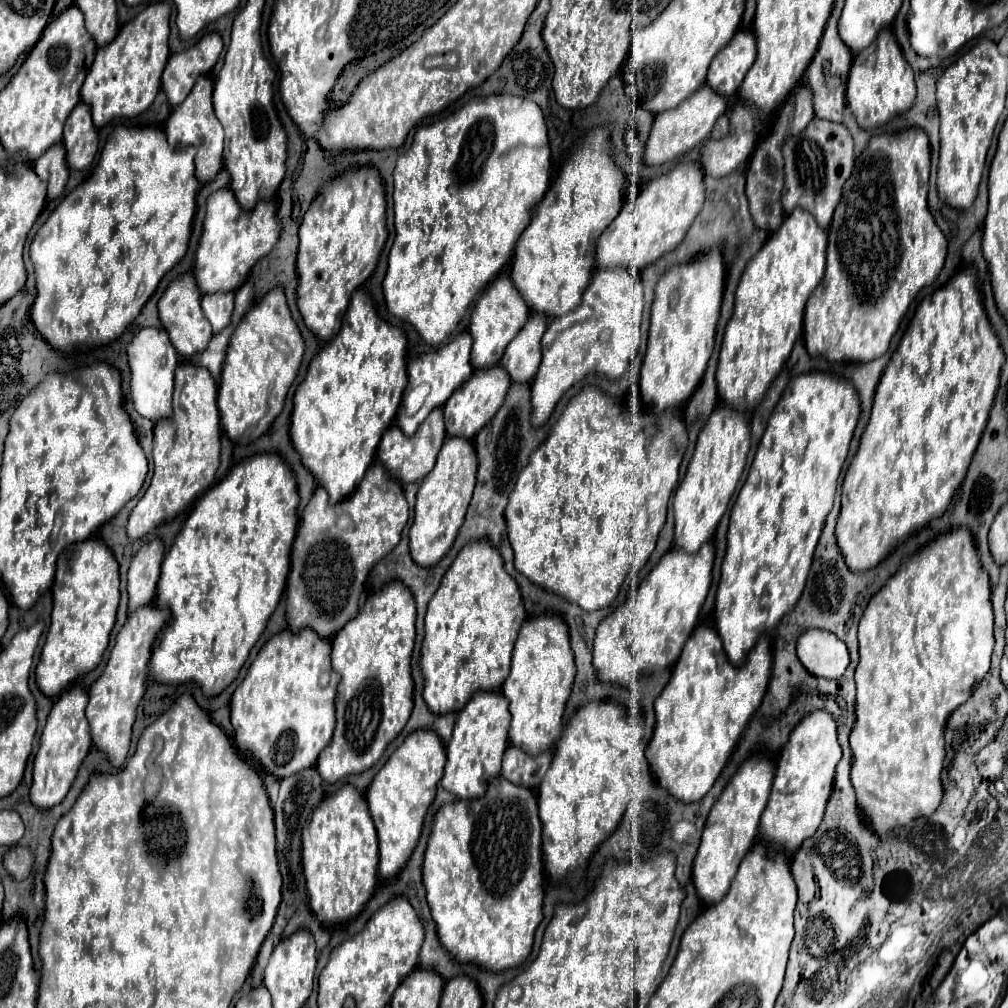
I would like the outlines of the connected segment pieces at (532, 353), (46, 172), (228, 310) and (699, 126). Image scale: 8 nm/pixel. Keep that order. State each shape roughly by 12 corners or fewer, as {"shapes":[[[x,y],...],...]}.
{"shapes":[[[548,318],[530,322],[506,346],[500,366],[512,382],[532,382]],[[62,144],[48,148],[34,172],[48,184],[46,198],[64,192],[68,180]],[[234,294],[202,298],[214,334],[230,324]],[[702,86],[682,106],[654,116],[638,152],[635,125],[628,156],[662,166],[710,136],[726,98]]]}

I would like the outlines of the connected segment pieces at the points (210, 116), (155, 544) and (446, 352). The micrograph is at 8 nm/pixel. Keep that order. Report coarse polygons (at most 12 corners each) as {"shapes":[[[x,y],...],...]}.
{"shapes":[[[200,76],[166,122],[170,146],[194,146],[196,178],[222,170],[214,82]],[[162,540],[138,550],[128,568],[128,612],[156,594]],[[456,336],[442,350],[408,362],[408,386],[428,382],[414,416],[396,422],[412,436],[422,420],[470,378],[472,338]]]}

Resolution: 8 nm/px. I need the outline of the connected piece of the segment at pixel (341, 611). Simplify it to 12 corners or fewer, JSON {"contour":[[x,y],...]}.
{"contour":[[382,464],[336,506],[316,488],[286,582],[290,630],[358,614],[408,504]]}

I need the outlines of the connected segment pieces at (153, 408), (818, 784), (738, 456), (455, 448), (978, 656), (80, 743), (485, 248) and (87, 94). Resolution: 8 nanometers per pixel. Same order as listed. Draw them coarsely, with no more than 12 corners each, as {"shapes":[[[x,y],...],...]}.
{"shapes":[[[164,328],[128,344],[130,392],[146,420],[172,418],[178,354]],[[802,718],[779,754],[762,842],[792,856],[818,830],[842,750]],[[718,406],[674,496],[674,546],[714,536],[750,424]],[[446,438],[416,494],[410,556],[434,566],[476,486],[474,446]],[[966,530],[862,614],[852,786],[880,838],[942,802],[990,668]],[[64,690],[34,758],[30,800],[62,802],[92,748],[88,694]],[[472,98],[394,168],[386,308],[442,344],[550,180],[544,114]],[[154,2],[96,50],[80,90],[96,128],[148,110],[168,62]]]}

